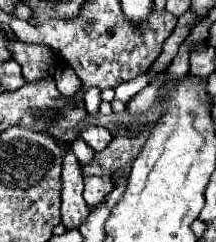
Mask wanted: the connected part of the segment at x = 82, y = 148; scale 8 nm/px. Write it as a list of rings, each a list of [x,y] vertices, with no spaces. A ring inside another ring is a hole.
[[[82,139],[72,141],[72,151],[74,151],[74,155],[76,155],[76,159],[80,161],[81,165],[86,165],[94,157],[94,151]]]

